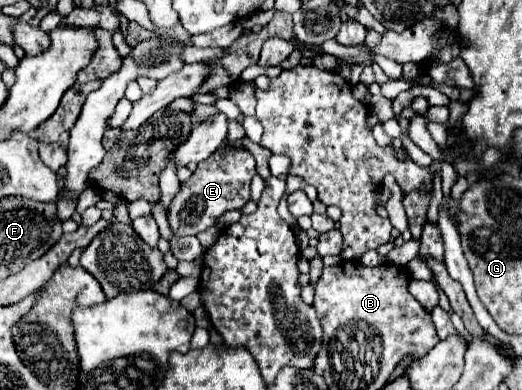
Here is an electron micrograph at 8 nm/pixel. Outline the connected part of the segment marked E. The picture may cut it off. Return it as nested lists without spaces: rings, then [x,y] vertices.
[[[218,149],[210,159],[198,163],[194,175],[182,183],[180,193],[170,205],[168,223],[176,237],[198,235],[210,229],[218,217],[230,209],[242,209],[250,201],[250,181],[256,175],[254,157],[242,149]]]

